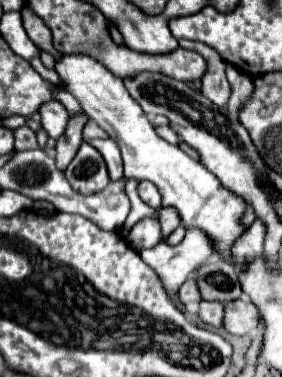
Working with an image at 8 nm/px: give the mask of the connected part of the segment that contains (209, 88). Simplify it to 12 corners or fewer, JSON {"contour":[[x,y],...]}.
{"contour":[[179,40],[207,60],[201,94],[225,106],[231,94],[225,62],[201,42]]}

